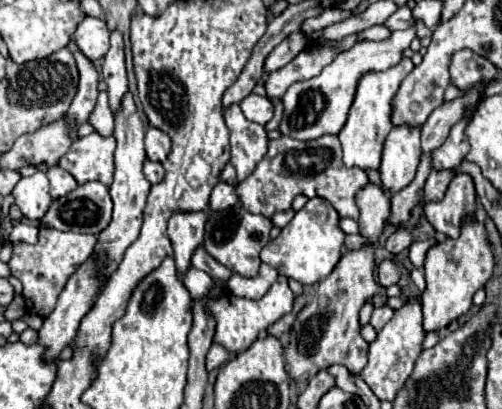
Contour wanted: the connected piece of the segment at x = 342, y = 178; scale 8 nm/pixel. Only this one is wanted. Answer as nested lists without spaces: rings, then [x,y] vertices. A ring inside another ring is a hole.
[[[322,135],[314,141],[298,141],[292,137],[278,137],[268,143],[268,153],[258,163],[254,173],[236,185],[236,193],[250,213],[272,217],[278,211],[286,211],[296,195],[324,197],[334,205],[340,217],[358,221],[356,193],[368,185],[366,171],[358,167],[346,167],[342,163],[342,147],[336,135]]]

